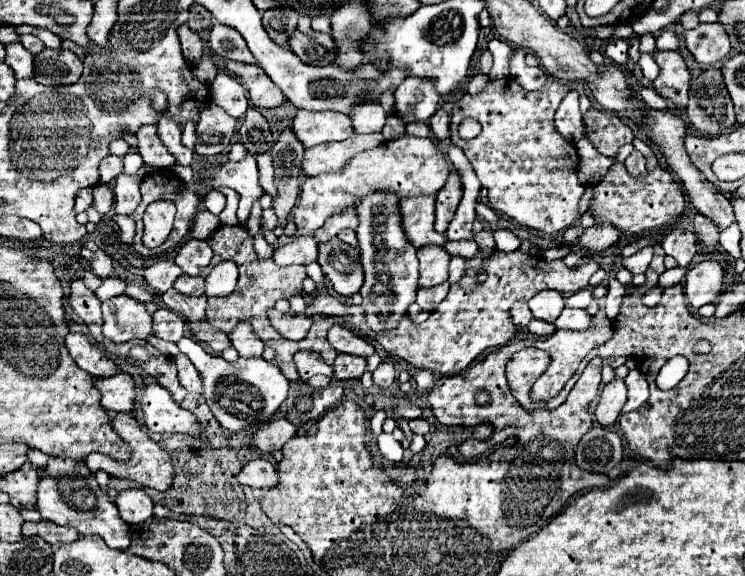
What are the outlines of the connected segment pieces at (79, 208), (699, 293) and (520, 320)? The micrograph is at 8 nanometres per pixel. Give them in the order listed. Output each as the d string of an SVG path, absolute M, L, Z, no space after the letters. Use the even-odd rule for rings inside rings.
M85 188L85 190L81 190L81 192L77 194L77 200L75 200L75 212L77 212L77 214L79 214L79 212L85 212L85 210L91 206L91 202L93 202L91 192L93 192L93 188Z
M705 260L687 270L685 276L685 294L689 306L695 310L717 302L723 292L723 268L713 260Z
M515 302L515 304L511 306L511 310L509 310L509 316L511 316L513 324L519 326L519 328L525 328L525 326L529 324L529 320L533 318L527 302Z

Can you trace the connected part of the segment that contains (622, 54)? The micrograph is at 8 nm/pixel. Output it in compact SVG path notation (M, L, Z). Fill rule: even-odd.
M621 38L611 40L611 42L607 44L605 54L607 54L607 58L609 58L609 60L613 60L615 64L625 66L625 62L627 62L627 58L629 58L629 54L627 54L627 42L625 42L625 40L621 40Z

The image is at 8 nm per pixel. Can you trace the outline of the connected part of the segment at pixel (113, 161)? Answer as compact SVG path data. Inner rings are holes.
M111 154L111 156L103 158L101 164L99 164L101 182L113 182L113 180L119 176L121 170L123 170L123 162L121 162L119 156L113 156L113 154Z

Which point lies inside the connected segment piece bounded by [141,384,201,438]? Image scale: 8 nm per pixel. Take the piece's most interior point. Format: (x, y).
(162, 414)

